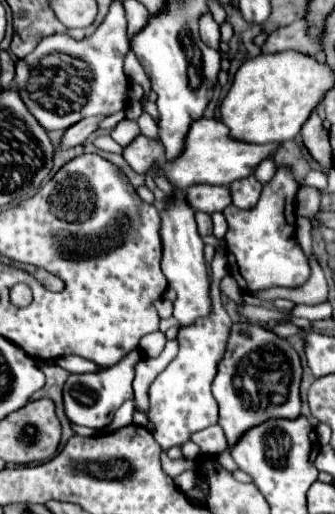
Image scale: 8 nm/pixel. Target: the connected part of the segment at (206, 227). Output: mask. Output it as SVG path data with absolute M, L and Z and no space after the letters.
M197 211L197 213L195 213L195 219L197 219L199 235L201 235L201 237L207 237L207 235L211 235L211 231L213 231L213 223L211 223L211 217L209 217L207 213L203 213L203 211Z

